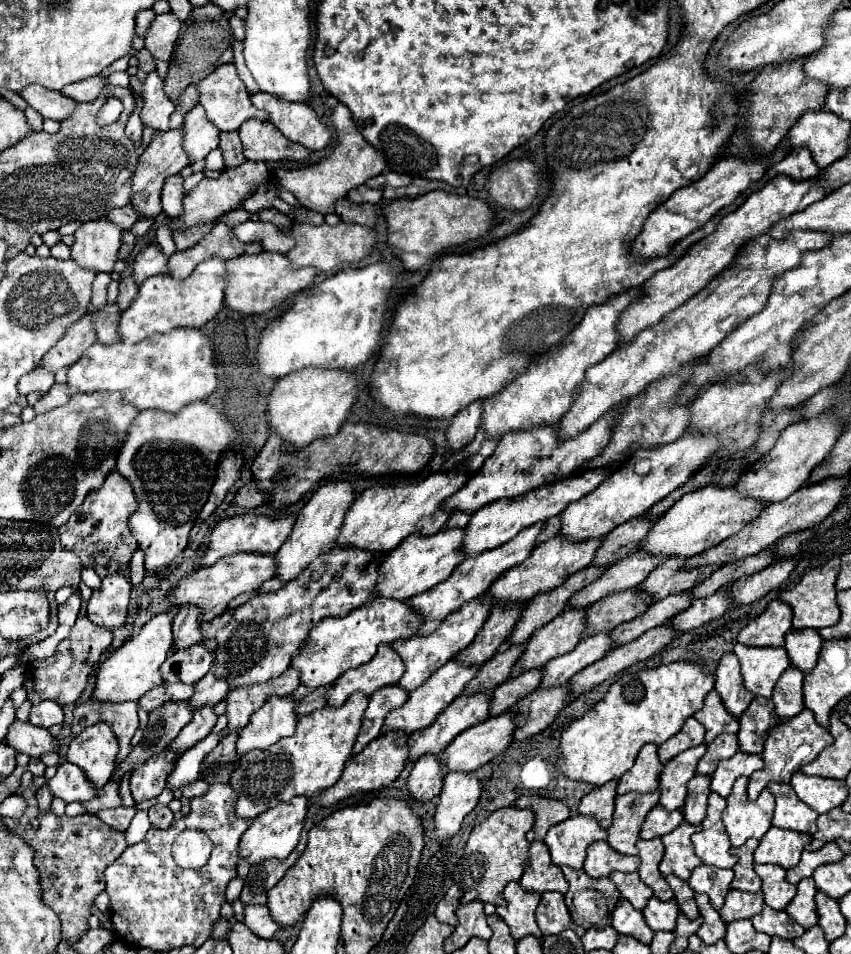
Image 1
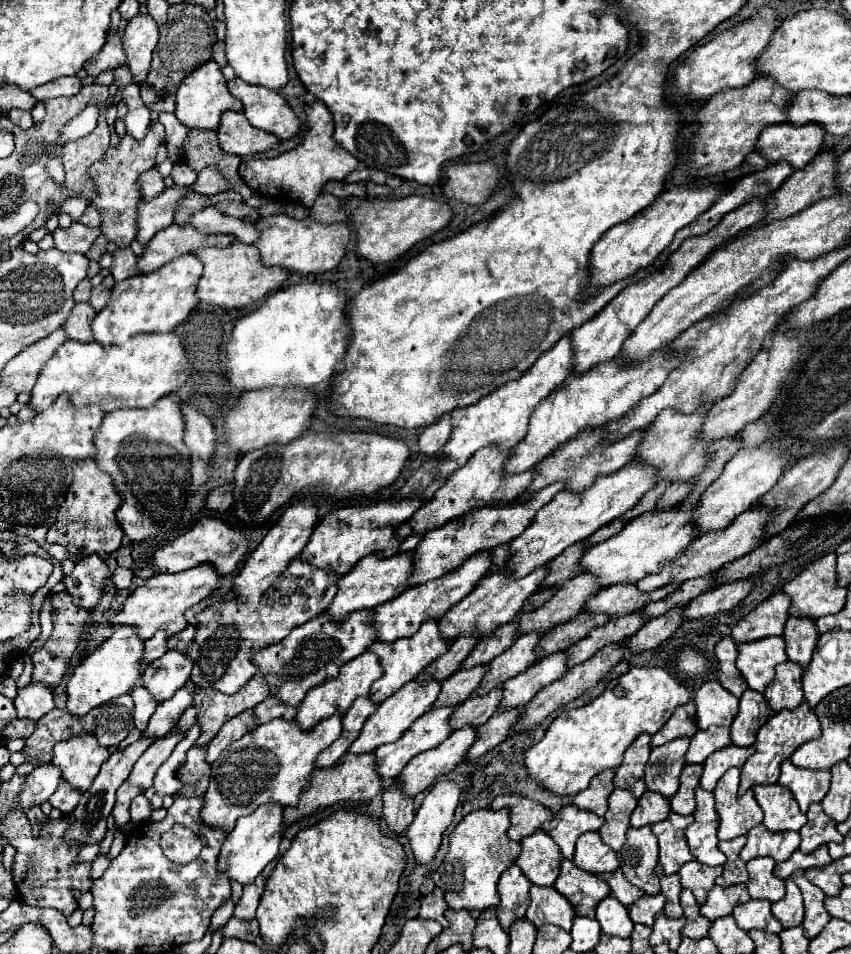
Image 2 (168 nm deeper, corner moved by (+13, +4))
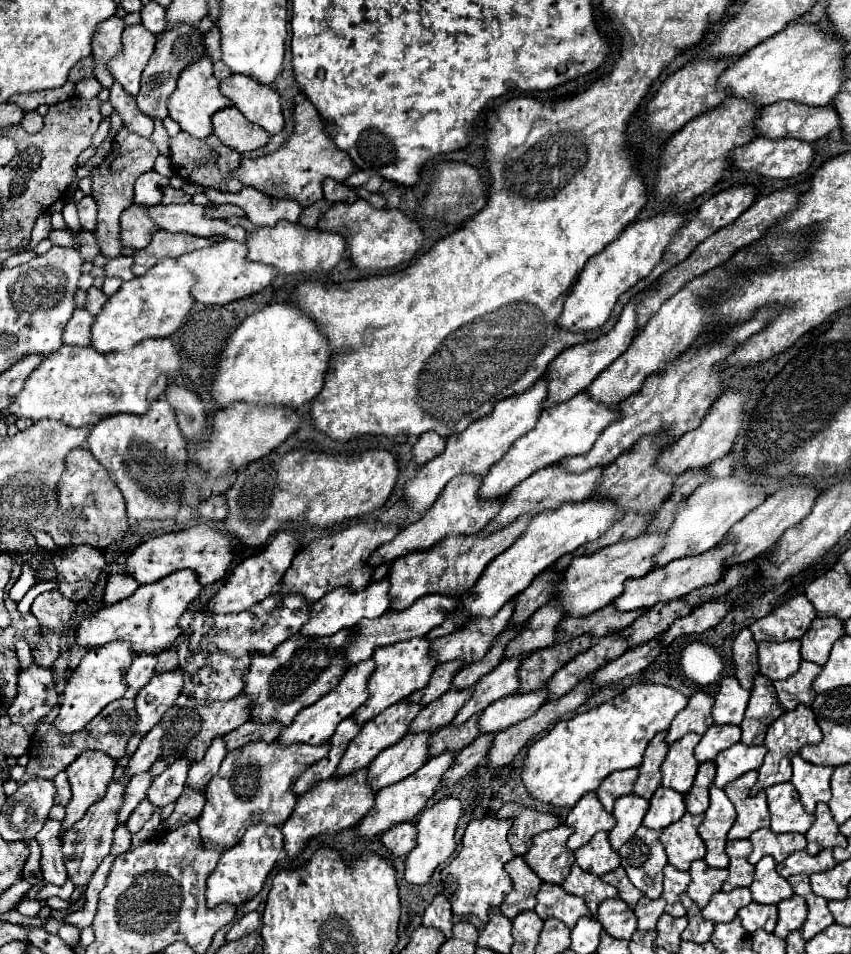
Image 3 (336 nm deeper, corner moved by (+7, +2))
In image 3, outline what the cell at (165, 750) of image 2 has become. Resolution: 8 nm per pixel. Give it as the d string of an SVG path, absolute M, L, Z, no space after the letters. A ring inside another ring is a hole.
M149 772L145 774L137 774L131 778L131 782L125 786L125 794L123 794L123 804L117 812L117 822L125 824L127 818L133 814L133 810L139 806L139 802L145 798L147 788L151 786L153 776Z

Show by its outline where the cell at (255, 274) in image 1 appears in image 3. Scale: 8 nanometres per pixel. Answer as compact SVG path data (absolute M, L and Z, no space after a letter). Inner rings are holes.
M223 240L219 244L207 246L203 250L193 250L189 254L183 254L177 258L181 266L189 268L193 276L197 278L197 284L193 286L193 298L207 306L225 306L233 300L241 300L245 296L261 292L265 286L271 284L271 280L277 276L277 270L267 264L257 264L245 260L247 246L235 240Z

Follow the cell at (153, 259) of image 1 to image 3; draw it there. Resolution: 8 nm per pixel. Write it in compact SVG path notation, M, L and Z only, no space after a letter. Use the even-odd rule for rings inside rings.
M125 256L111 258L105 264L105 276L119 276L123 280L131 280L133 278L131 266L133 266L133 258L125 258Z

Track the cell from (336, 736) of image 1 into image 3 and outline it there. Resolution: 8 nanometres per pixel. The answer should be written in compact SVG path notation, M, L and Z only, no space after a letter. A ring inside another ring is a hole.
M249 742L243 748L229 752L219 768L219 772L209 780L205 788L205 808L197 818L199 836L205 848L219 846L223 850L235 846L247 826L253 822L265 822L273 826L281 826L295 808L293 784L295 780L315 762L325 758L329 750L329 742L321 746L311 744L289 744L283 746L279 742Z

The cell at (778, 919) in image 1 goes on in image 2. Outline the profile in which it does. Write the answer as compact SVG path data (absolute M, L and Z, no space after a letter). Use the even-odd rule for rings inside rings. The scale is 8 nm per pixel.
M749 900L747 904L739 904L733 910L733 918L737 920L737 926L745 932L759 928L779 934L783 930L781 922L771 914L771 902L767 900Z

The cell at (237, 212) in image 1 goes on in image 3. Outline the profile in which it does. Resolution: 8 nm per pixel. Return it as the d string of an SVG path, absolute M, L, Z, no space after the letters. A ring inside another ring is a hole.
M167 186L161 204L183 204L183 202L189 202L189 200L191 200L191 196L185 194L183 190L175 190L175 188Z

